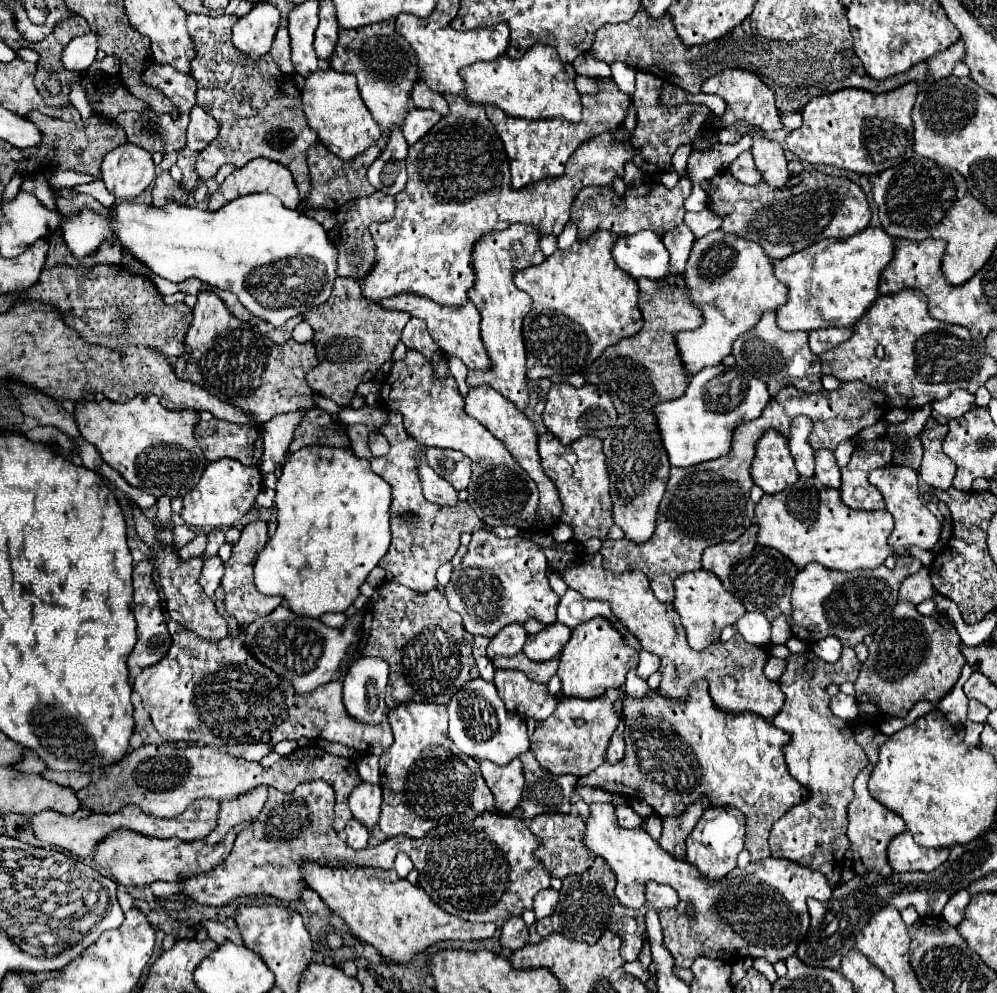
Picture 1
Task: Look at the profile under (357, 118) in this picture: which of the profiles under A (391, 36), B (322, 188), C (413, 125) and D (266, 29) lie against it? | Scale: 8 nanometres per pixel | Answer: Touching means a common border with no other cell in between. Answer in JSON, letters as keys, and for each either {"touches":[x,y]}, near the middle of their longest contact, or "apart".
{"A":{"touches":[359,94]},"B":{"touches":[340,157]},"C":"apart","D":"apart"}

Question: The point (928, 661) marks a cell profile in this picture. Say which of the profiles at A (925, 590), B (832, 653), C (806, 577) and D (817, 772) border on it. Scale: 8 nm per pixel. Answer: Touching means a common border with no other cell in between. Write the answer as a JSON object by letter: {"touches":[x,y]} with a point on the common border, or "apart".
{"A":{"touches":[907,600]},"B":"apart","C":{"touches":[886,618]},"D":{"touches":[858,673]}}

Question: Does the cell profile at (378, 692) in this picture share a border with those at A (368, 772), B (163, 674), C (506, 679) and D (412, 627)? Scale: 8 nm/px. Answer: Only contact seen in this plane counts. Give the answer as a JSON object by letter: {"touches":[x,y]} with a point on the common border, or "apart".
{"A":"apart","B":{"touches":[353,716]},"C":"apart","D":{"touches":[388,674]}}

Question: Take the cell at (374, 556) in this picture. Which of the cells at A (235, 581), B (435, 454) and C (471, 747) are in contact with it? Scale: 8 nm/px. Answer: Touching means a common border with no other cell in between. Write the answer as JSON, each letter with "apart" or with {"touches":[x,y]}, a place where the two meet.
{"A":{"touches":[253,576]},"B":"apart","C":"apart"}

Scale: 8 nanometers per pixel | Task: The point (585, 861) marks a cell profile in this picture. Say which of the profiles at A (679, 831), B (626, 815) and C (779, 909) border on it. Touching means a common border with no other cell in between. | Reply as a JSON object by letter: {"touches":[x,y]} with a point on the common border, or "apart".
{"A":"apart","B":"apart","C":{"touches":[583,843]}}

